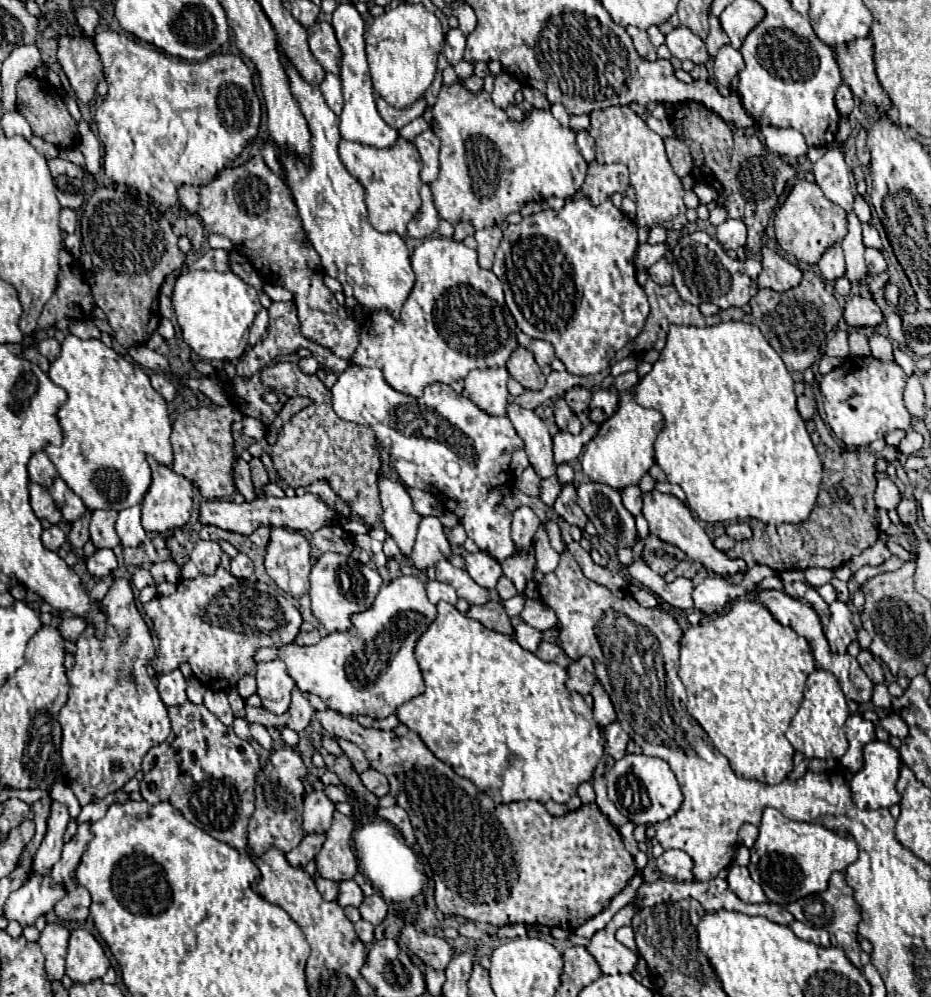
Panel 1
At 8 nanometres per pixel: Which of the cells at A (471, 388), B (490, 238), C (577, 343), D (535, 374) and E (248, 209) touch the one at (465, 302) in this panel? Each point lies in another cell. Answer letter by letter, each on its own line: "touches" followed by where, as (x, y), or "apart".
A: touches (483, 368)
B: touches (478, 264)
C: touches (502, 291)
D: touches (510, 354)
E: touches (358, 340)

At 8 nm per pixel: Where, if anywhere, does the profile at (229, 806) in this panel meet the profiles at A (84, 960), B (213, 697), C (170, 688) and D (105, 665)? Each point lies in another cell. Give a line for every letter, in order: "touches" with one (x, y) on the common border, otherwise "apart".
A: apart
B: touches (215, 716)
C: touches (176, 705)
D: touches (163, 741)

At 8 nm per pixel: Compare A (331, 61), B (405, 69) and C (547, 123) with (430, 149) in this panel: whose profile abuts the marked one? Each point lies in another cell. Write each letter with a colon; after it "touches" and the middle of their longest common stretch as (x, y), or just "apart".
A: apart
B: apart
C: touches (438, 155)

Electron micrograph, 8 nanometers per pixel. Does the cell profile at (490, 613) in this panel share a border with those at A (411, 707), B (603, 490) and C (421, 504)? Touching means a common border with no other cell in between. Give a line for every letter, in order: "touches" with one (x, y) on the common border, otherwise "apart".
A: touches (487, 627)
B: apart
C: apart

